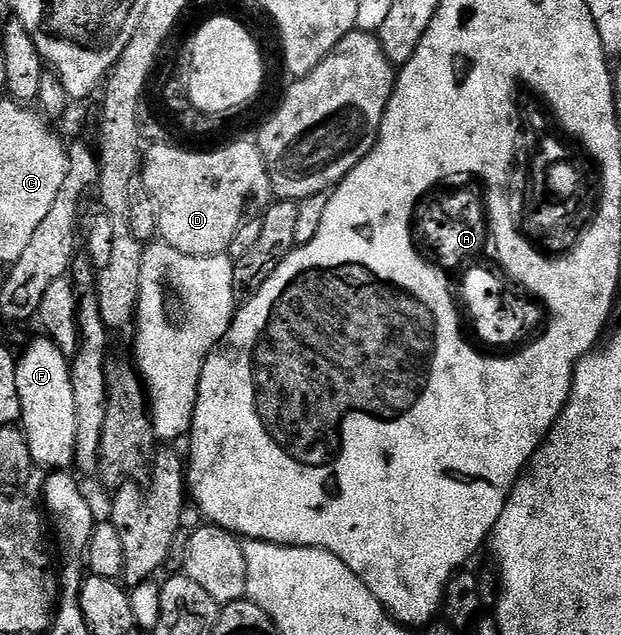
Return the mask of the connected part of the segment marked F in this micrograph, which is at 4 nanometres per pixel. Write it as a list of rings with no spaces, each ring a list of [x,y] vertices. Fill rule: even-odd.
[[[39,336],[17,359],[16,381],[20,419],[33,465],[43,470],[68,470],[75,456],[74,392],[69,357],[47,336]]]

